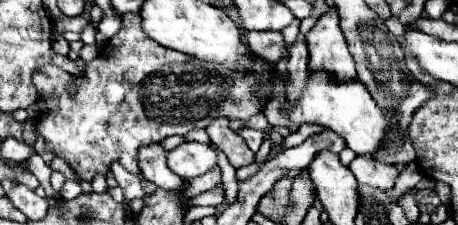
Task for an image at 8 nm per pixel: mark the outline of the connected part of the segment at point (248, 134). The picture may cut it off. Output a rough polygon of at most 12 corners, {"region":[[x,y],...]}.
{"region":[[243,128],[241,138],[253,152],[263,142],[263,132]]}

